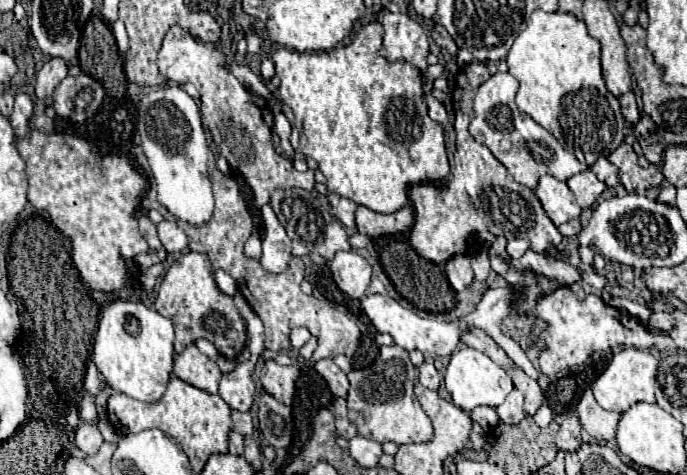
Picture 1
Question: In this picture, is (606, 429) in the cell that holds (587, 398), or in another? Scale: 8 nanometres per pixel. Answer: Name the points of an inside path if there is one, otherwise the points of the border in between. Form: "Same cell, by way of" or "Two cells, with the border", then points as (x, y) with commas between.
Same cell, by way of (598, 414)

